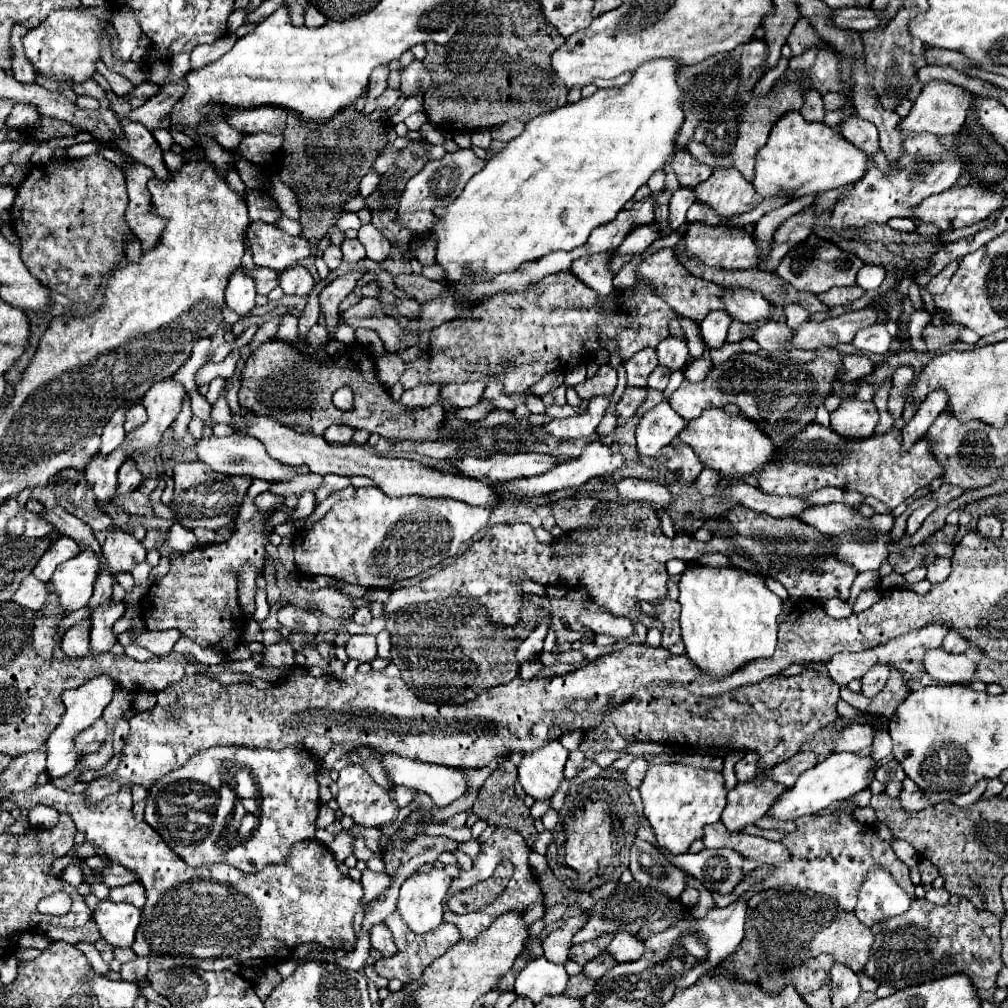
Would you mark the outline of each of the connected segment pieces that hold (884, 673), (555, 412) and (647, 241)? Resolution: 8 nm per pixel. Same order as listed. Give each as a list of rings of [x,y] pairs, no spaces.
[[[884,664],[872,666],[872,668],[862,676],[862,694],[868,696],[868,698],[876,696],[876,694],[884,688],[888,676],[890,676],[890,674],[888,674],[888,668],[886,668]]]
[[[566,404],[566,406],[548,406],[546,408],[546,414],[550,414],[552,418],[568,418],[572,414],[578,414],[578,412],[582,412],[582,410],[570,406],[570,404]]]
[[[654,224],[640,226],[638,230],[632,230],[632,234],[628,234],[626,242],[616,252],[620,252],[620,254],[638,254],[638,252],[644,252],[656,238],[658,238],[658,230],[656,230]]]

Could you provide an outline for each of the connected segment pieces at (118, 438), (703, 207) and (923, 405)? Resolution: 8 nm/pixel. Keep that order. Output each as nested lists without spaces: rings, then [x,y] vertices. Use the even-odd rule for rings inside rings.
[[[132,404],[120,406],[120,408],[112,414],[110,422],[104,426],[102,446],[100,446],[100,450],[98,450],[102,456],[104,456],[104,454],[110,454],[112,450],[116,450],[116,448],[124,442],[124,436],[126,436],[126,432],[124,432],[124,416],[126,416],[126,410],[128,410],[128,408],[132,408]]]
[[[694,202],[688,210],[688,222],[704,222],[704,224],[720,224],[722,216],[716,214],[716,210],[712,210],[712,206],[704,204],[704,202]]]
[[[934,390],[932,394],[928,394],[928,398],[924,398],[924,402],[920,402],[918,412],[914,414],[914,418],[902,428],[902,446],[904,450],[908,450],[920,436],[924,436],[928,432],[928,428],[932,426],[934,418],[948,406],[948,392],[946,390]]]

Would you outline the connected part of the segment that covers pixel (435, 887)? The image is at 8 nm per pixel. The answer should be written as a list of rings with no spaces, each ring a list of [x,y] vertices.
[[[440,868],[416,872],[404,880],[398,898],[398,910],[410,930],[424,934],[442,924],[444,898],[450,882],[452,878]]]

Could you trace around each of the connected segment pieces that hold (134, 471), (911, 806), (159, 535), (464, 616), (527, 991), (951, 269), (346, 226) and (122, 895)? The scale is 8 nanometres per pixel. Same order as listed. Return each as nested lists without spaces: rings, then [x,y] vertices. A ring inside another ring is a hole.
[[[128,458],[118,470],[118,498],[124,498],[128,492],[136,490],[142,484],[142,480],[144,476],[138,470],[138,464],[132,458]]]
[[[904,778],[904,790],[900,794],[900,804],[904,806],[904,810],[924,810],[928,806],[932,806],[932,802],[928,798],[924,798],[924,792],[916,786],[916,782],[912,782],[910,778]]]
[[[148,530],[142,544],[146,548],[158,548],[160,546],[160,540],[164,540],[164,536],[166,536],[166,532],[162,532],[162,530]]]
[[[524,594],[518,624],[498,626],[488,620],[486,608],[474,598],[446,598],[444,602],[408,606],[388,616],[386,628],[392,638],[390,662],[400,666],[400,676],[420,700],[464,704],[478,692],[508,684],[518,676],[514,652],[534,630],[532,620],[538,624],[540,614],[544,614],[542,608],[548,608],[546,596]]]
[[[544,956],[534,958],[516,976],[516,994],[530,998],[534,1004],[546,994],[562,994],[568,986],[568,972]]]
[[[954,260],[954,262],[950,262],[940,274],[936,274],[928,284],[926,284],[926,288],[932,292],[932,294],[940,294],[946,286],[948,286],[948,282],[950,282],[950,278],[952,278],[952,274],[956,272],[956,268],[958,268],[958,262]]]
[[[344,212],[338,219],[336,225],[329,229],[325,237],[330,239],[335,230],[346,232],[346,230],[350,230],[350,228],[354,228],[354,230],[360,228],[360,218],[358,218],[356,212]]]
[[[134,882],[134,884],[128,884],[128,886],[114,888],[110,892],[110,900],[112,902],[130,902],[138,910],[144,910],[144,906],[146,906],[146,890],[144,890],[144,886],[140,882]]]

